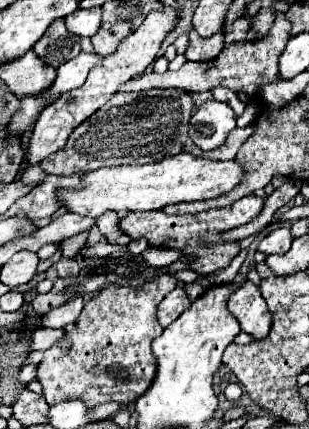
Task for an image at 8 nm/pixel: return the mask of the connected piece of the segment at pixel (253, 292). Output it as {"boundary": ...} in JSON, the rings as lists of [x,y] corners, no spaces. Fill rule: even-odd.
{"boundary":[[[246,281],[232,291],[228,297],[228,309],[238,319],[244,333],[252,335],[254,339],[268,337],[272,317],[260,289],[252,281]]]}

